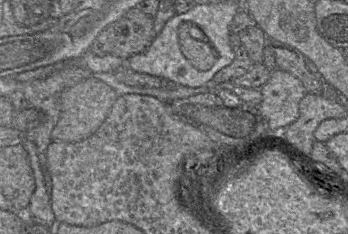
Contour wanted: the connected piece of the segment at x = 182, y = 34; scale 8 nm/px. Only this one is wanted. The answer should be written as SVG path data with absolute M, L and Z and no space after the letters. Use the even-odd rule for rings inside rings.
M184 22L178 30L182 54L199 71L208 71L219 58L219 52L204 31L193 22Z

